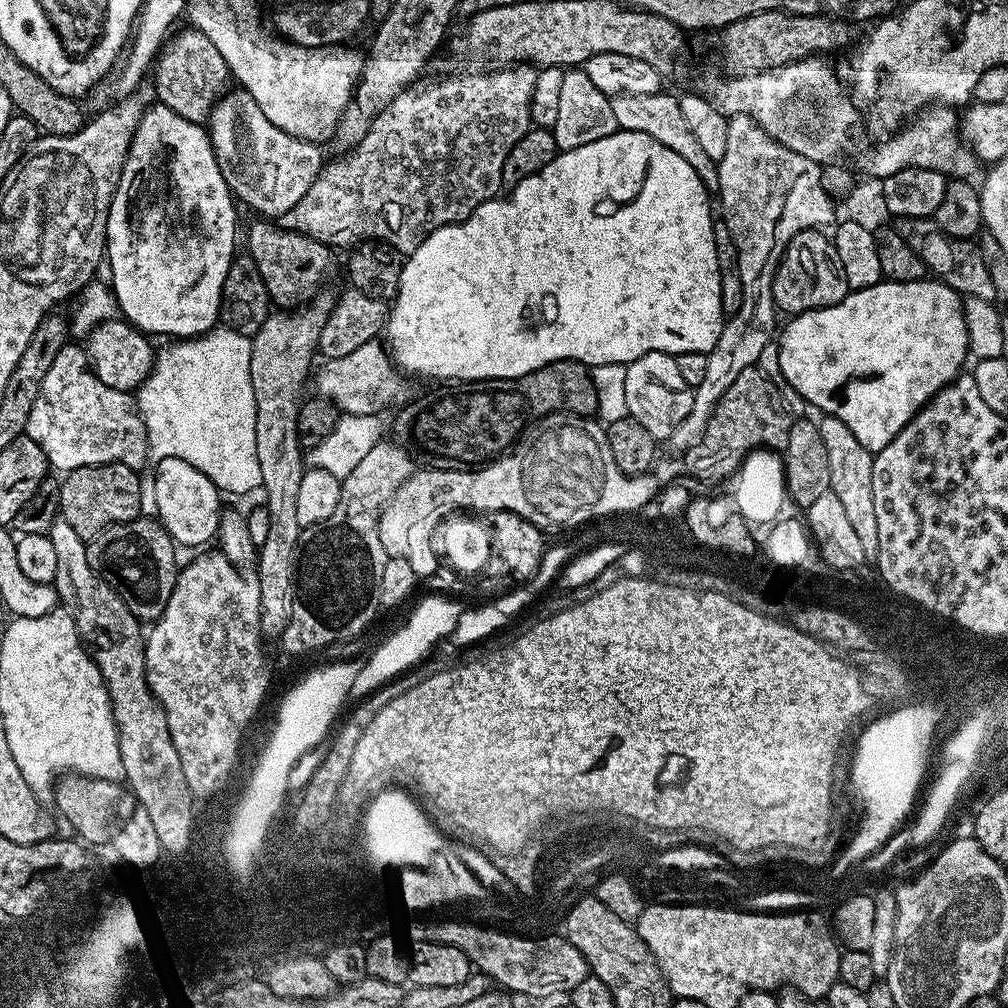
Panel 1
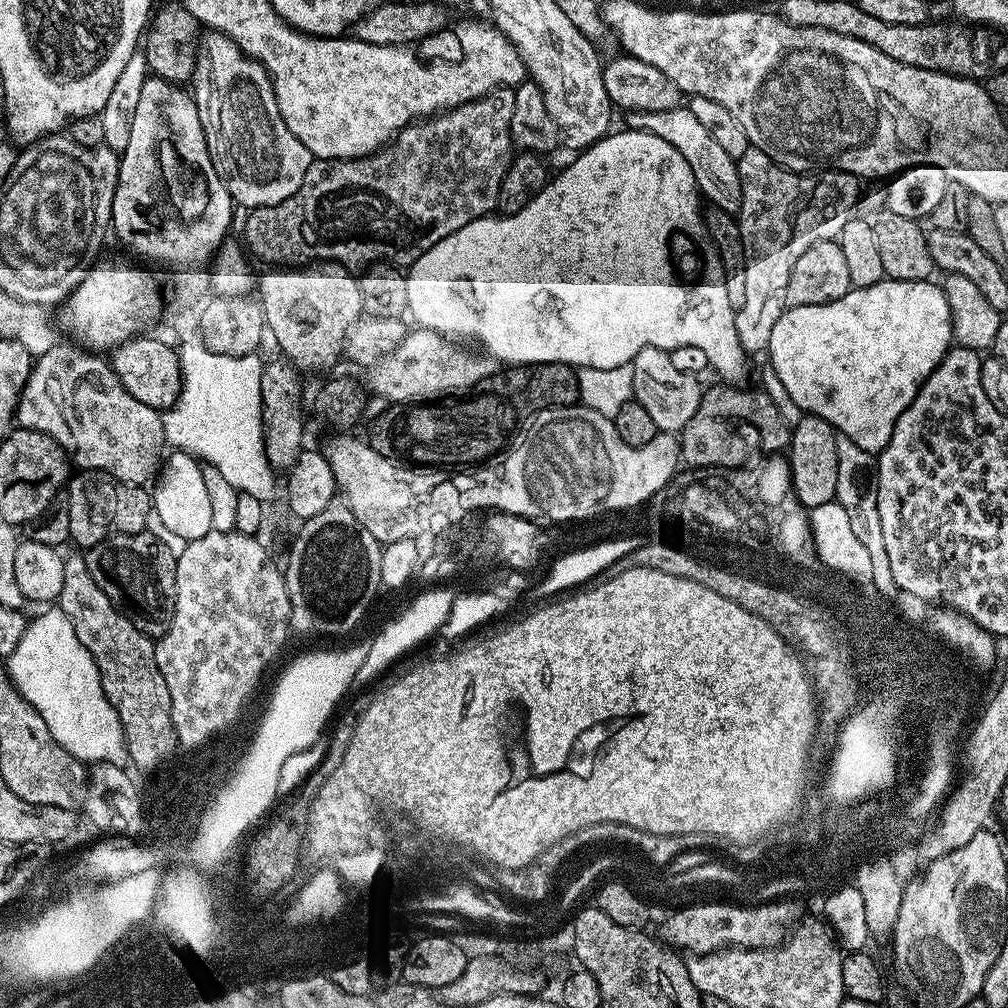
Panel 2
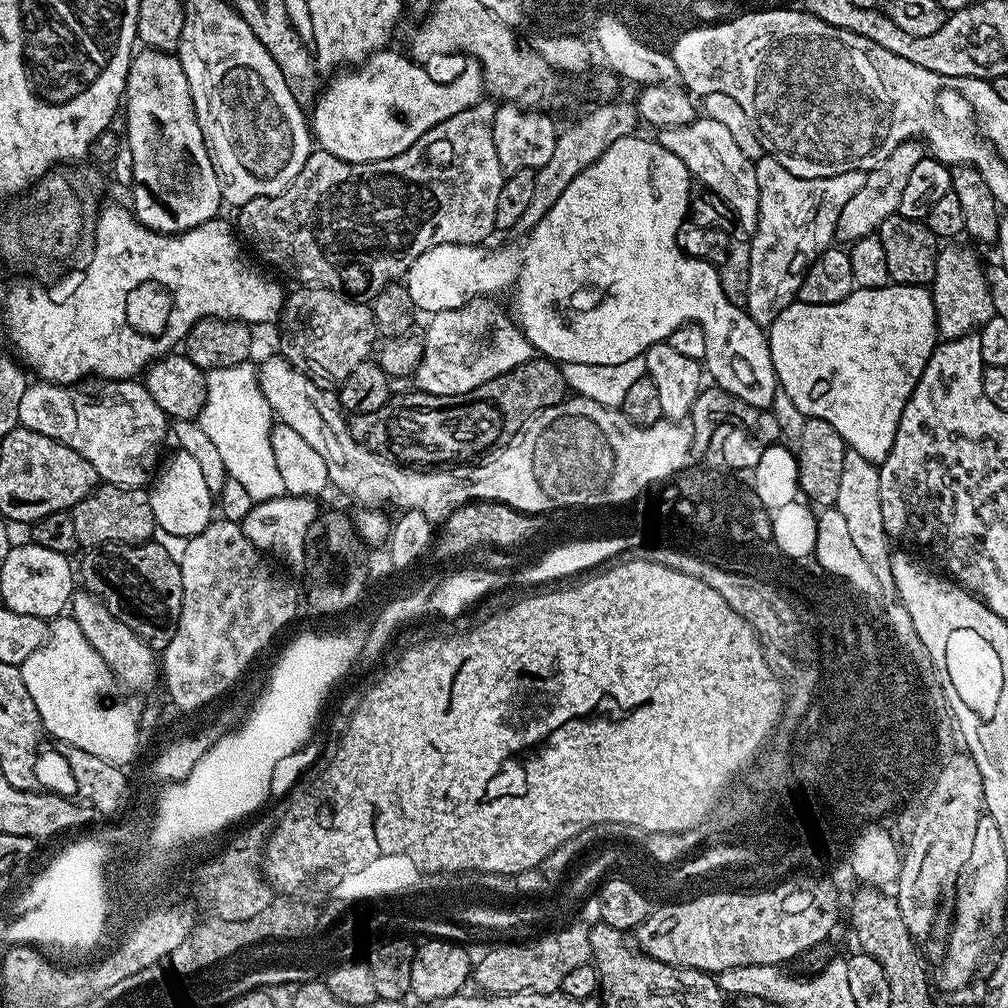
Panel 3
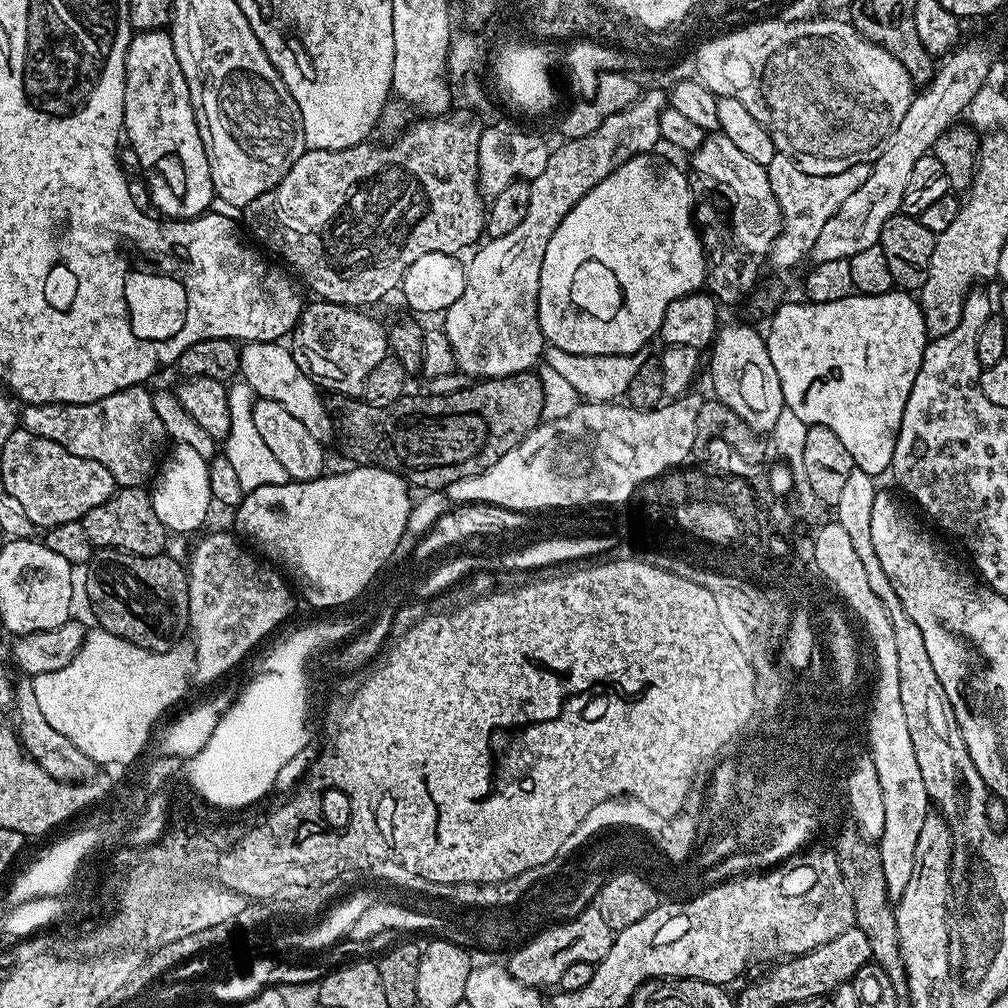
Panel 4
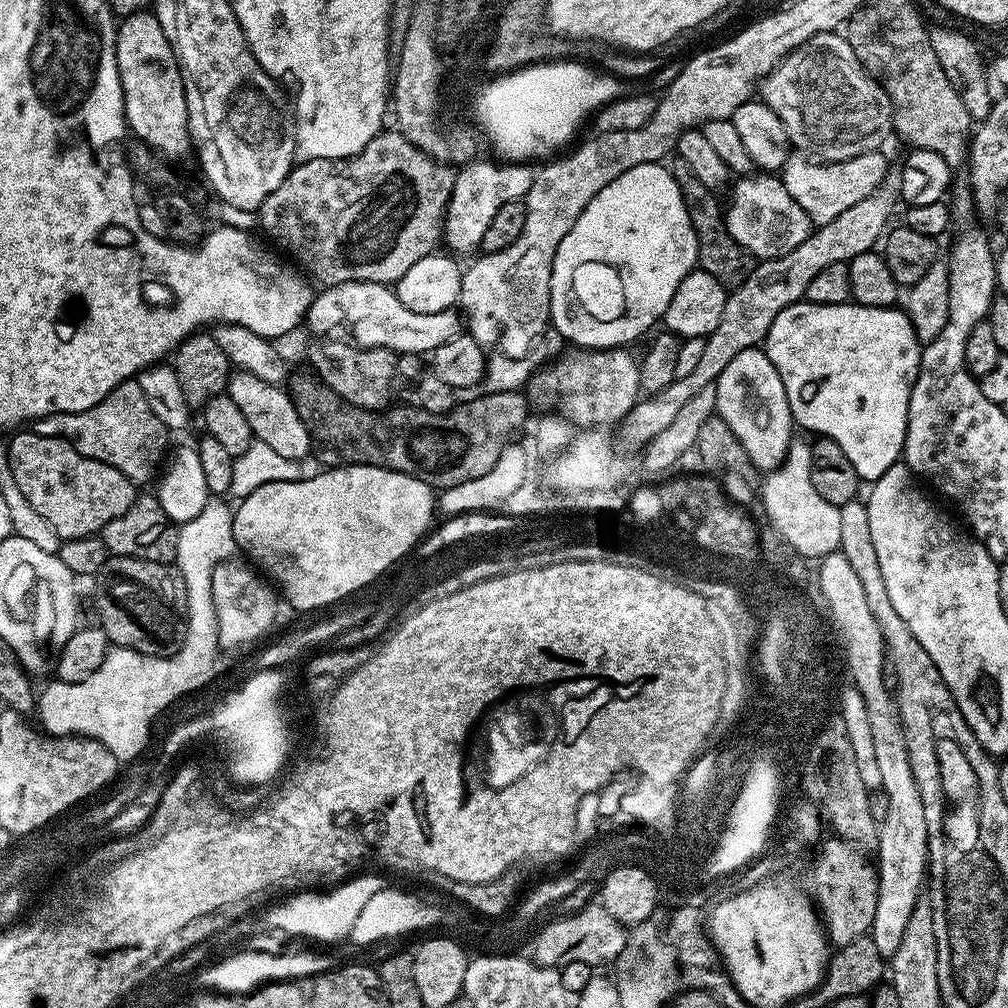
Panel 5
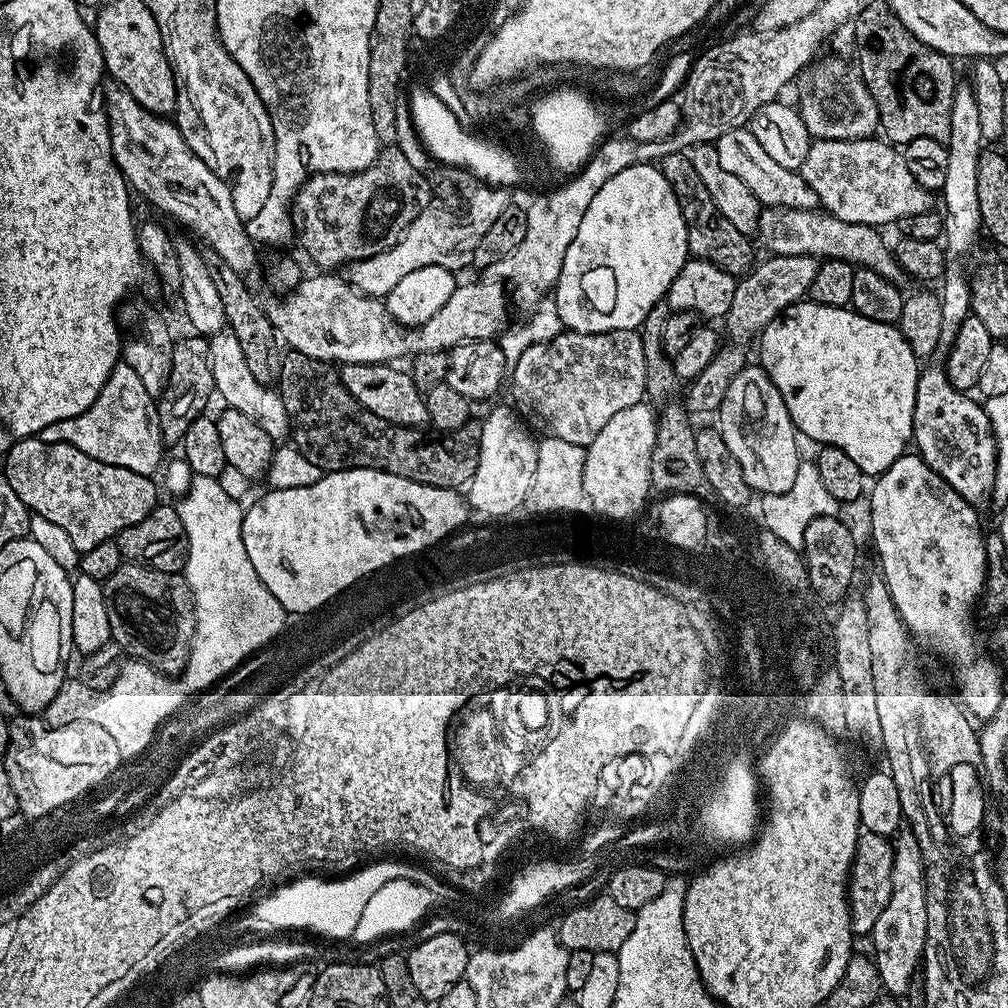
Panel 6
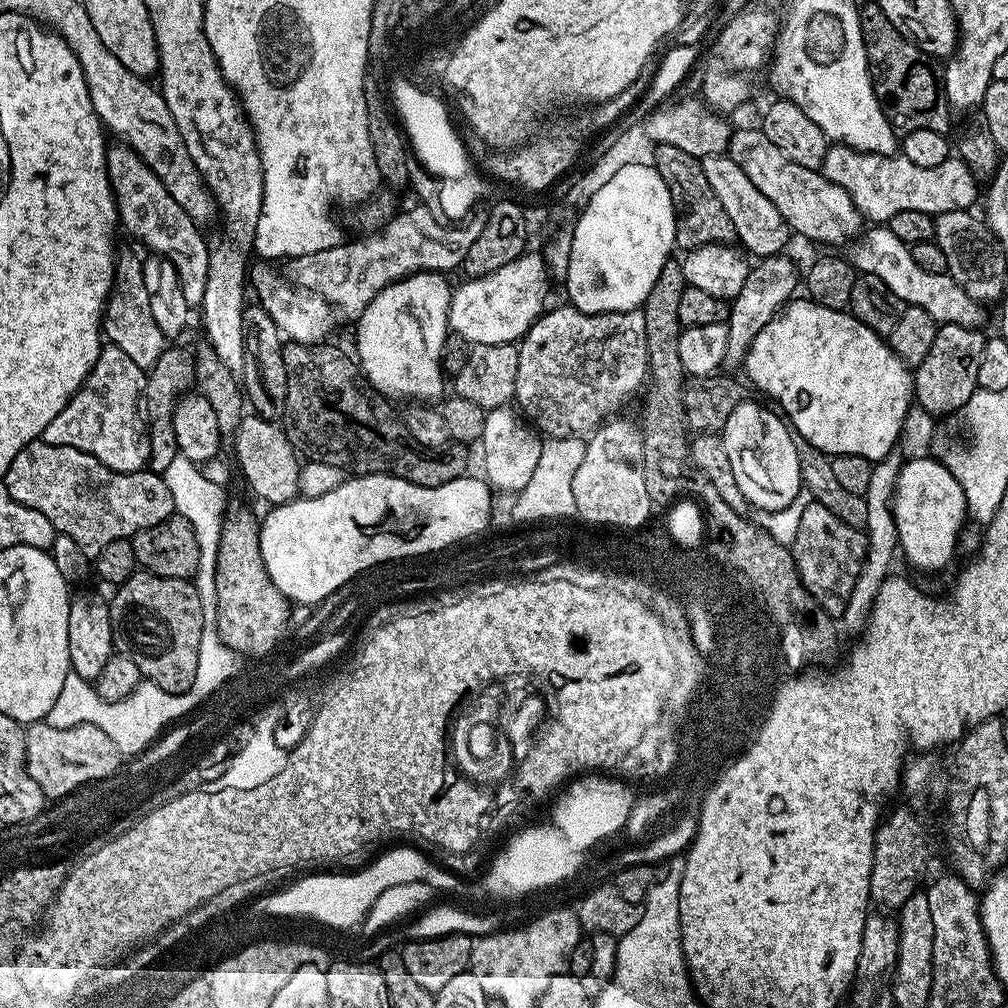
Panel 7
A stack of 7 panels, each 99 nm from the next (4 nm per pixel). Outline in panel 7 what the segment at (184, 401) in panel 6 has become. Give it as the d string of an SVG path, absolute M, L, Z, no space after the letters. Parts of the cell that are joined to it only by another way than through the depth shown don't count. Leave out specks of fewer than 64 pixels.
M165 347L158 362L154 362L154 366L147 369L142 411L148 426L150 454L148 455L147 467L151 471L163 474L166 466L170 466L170 462L174 462L174 458L180 455L178 440L174 432L175 408L178 397L193 387L195 379L196 358L193 349Z

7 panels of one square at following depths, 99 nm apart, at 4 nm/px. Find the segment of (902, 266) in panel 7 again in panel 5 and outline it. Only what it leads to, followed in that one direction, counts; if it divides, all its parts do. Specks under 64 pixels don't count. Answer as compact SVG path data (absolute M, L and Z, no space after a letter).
M776 174L741 175L730 198L731 206L725 209L725 220L731 237L741 244L757 261L773 260L782 254L790 254L806 238L811 236L814 225L806 210L790 198L783 179Z

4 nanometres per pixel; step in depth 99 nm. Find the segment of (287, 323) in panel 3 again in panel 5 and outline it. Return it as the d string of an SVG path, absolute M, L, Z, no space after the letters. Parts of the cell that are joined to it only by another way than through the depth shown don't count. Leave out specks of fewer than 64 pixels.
M332 338L323 339L326 341L314 345L308 352L313 373L351 405L358 406L360 409L383 411L389 405L387 403L392 394L392 380L395 381L396 378L397 353L390 351L388 348L361 348L349 341L346 341L346 343L328 339Z

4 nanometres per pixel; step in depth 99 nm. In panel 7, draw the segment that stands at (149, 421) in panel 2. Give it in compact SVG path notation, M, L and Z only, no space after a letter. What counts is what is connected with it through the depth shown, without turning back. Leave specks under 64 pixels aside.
M105 343L90 374L68 400L58 418L46 426L43 439L54 446L70 446L98 458L110 470L139 472L147 465L150 454L148 426L142 411L145 369L134 366L118 346Z

